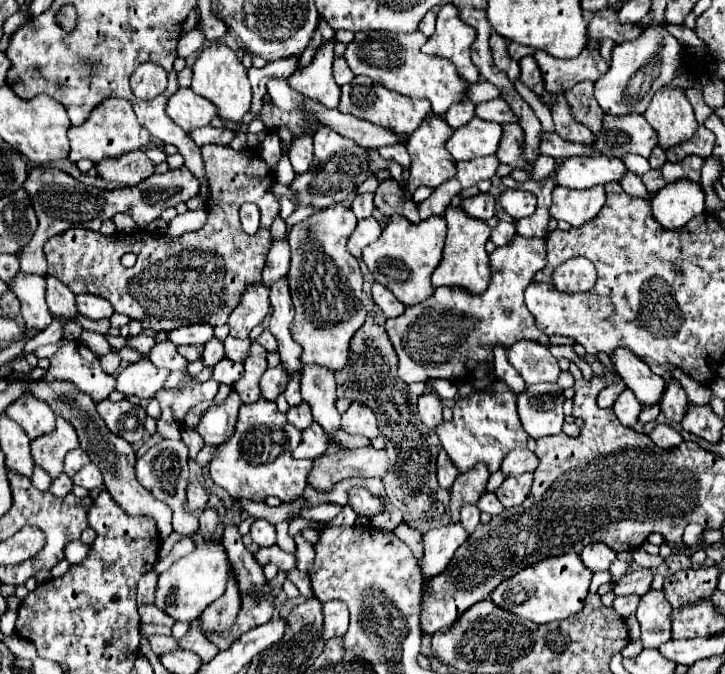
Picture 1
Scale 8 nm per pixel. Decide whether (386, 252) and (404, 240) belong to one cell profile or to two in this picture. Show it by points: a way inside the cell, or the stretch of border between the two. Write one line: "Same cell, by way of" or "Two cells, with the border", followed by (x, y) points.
Same cell, by way of (396, 251)

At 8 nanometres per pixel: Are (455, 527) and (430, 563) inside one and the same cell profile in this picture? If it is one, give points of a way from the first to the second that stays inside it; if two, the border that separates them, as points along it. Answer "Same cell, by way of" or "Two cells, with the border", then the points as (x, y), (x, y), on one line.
Same cell, by way of (449, 548)

